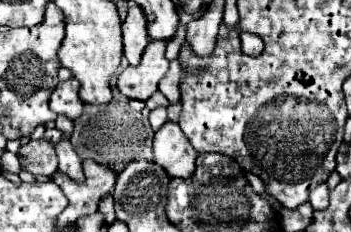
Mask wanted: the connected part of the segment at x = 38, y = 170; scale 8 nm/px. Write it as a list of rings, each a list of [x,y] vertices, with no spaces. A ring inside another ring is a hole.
[[[54,128],[54,130],[46,130],[46,134],[40,140],[30,140],[28,144],[20,146],[18,158],[20,158],[22,170],[26,170],[30,174],[52,176],[58,166],[54,148],[60,138],[62,138],[62,132],[58,128]]]

